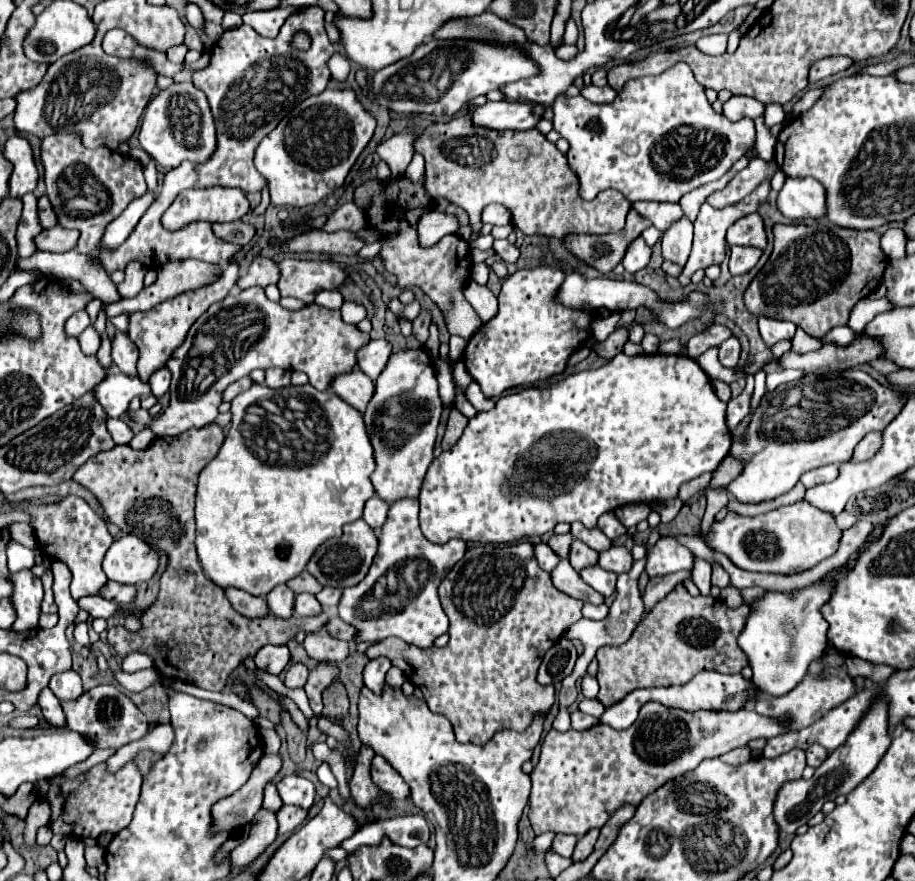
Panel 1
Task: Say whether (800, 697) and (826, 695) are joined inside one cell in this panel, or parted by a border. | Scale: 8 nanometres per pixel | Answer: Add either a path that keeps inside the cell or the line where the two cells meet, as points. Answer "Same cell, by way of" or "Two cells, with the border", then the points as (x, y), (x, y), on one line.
Same cell, by way of (818, 700), (822, 694)

